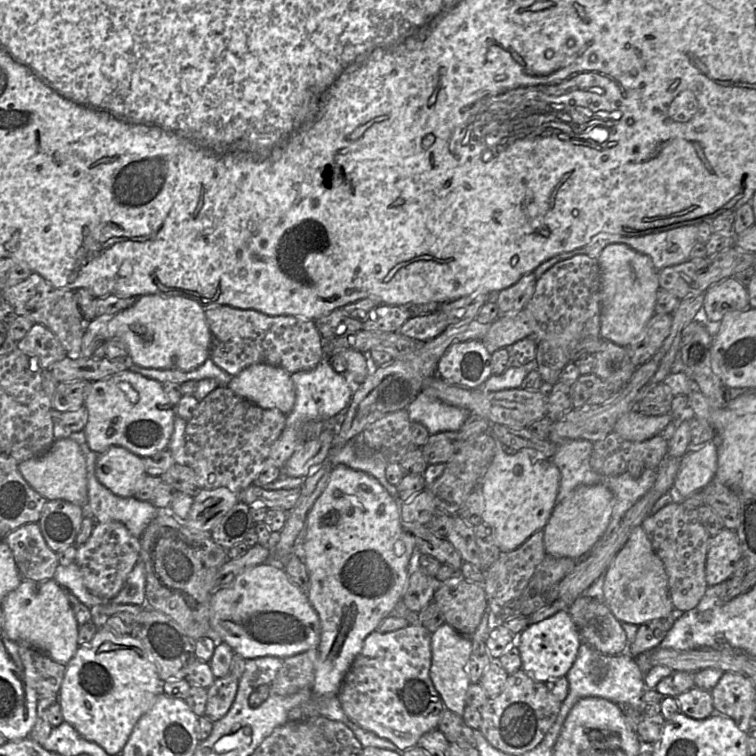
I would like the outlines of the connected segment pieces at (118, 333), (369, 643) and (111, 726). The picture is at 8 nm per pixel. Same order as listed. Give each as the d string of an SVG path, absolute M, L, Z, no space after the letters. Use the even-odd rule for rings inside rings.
M142 295L131 307L117 314L95 317L88 322L80 357L92 358L98 345L115 338L124 342L129 360L137 366L192 371L210 357L211 332L205 315L208 306L186 296Z
M410 623L405 628L387 633L375 630L364 640L363 648L338 693L342 709L350 720L378 737L391 741L402 751L414 747L424 733L436 729L445 709L430 677L431 638L432 633L418 623Z
M103 626L88 645L77 648L66 664L64 679L58 694L64 721L71 724L85 739L102 747L107 754L120 754L137 721L162 693L163 684L143 643L132 635L120 635Z

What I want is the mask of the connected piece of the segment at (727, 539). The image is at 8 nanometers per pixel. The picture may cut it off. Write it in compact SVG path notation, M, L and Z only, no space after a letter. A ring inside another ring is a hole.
M723 528L716 536L710 537L705 564L708 586L714 586L731 578L741 558L736 531Z

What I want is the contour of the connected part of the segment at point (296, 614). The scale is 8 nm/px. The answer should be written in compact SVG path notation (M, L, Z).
M269 563L247 568L213 594L210 625L221 641L228 644L234 653L245 660L263 656L285 659L310 649L317 649L321 639L319 616L311 605L308 594L291 582L282 567L272 566Z

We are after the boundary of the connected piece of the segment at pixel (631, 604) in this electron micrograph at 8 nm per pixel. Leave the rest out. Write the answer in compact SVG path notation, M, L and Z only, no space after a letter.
M637 526L604 573L603 602L620 622L641 625L668 616L673 610L668 577L645 530Z

